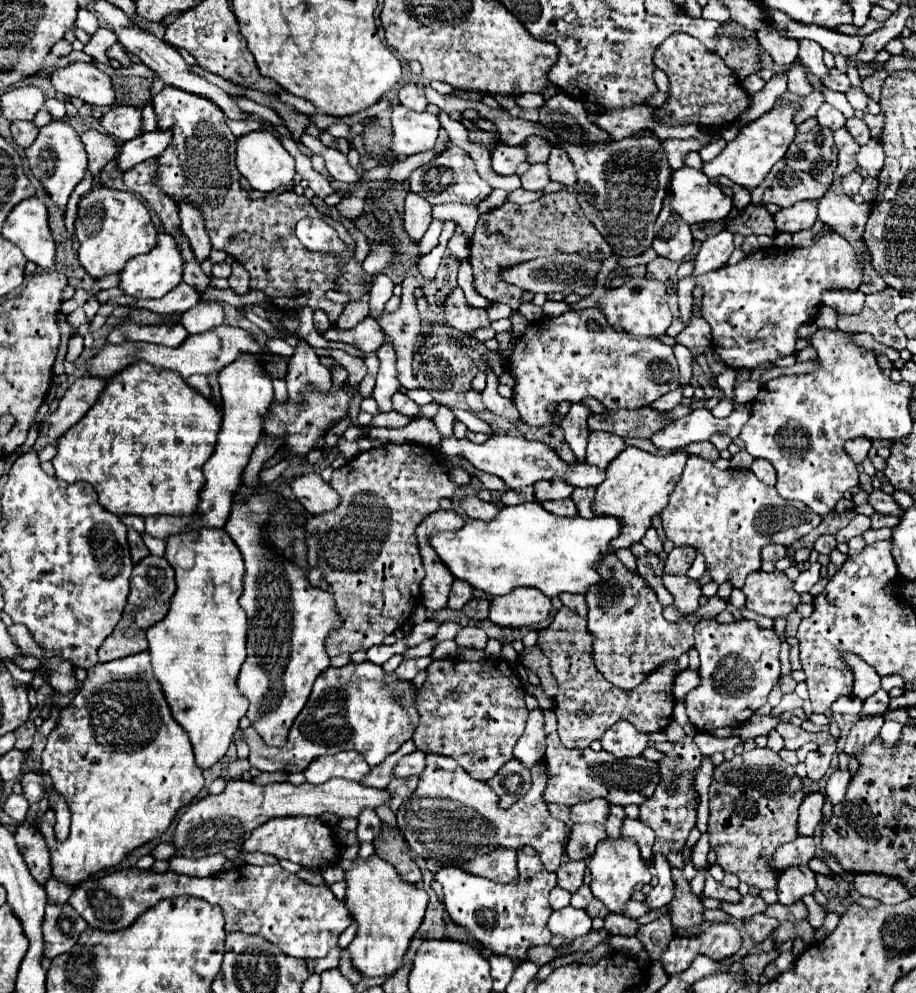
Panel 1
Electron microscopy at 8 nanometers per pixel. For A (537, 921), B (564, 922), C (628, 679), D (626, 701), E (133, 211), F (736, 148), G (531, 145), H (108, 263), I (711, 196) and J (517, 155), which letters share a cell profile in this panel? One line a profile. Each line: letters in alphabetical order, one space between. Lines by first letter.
A
B
C
D
E H
F
G
I
J

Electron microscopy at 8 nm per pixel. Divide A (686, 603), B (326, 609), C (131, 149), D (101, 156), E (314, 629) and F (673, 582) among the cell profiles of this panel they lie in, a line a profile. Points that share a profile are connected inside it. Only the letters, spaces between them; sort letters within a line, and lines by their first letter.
A F
B E
C
D

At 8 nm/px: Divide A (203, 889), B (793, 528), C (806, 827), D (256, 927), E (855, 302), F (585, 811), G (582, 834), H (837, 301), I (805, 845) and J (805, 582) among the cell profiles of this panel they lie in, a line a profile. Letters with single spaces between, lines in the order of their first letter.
A D
B
C
E H
F
G
I
J

